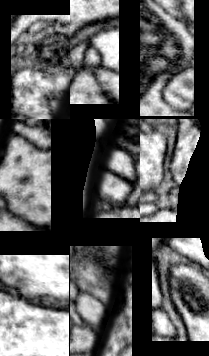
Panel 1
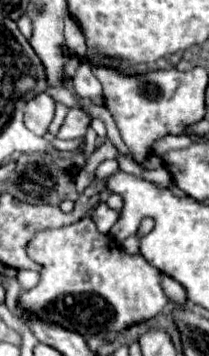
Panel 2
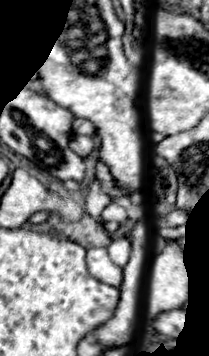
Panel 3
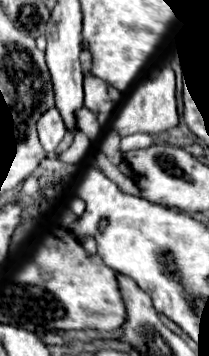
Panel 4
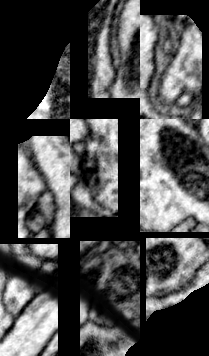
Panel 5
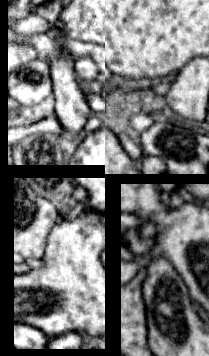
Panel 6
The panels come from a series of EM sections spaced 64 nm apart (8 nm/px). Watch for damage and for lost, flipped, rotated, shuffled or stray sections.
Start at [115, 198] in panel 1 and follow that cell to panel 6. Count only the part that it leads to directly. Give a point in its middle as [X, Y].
[27, 338]

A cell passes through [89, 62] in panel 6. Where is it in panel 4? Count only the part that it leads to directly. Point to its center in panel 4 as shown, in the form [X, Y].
[87, 121]

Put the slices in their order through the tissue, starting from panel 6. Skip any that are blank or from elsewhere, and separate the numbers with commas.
6, 3, 5, 4, 2, 1

